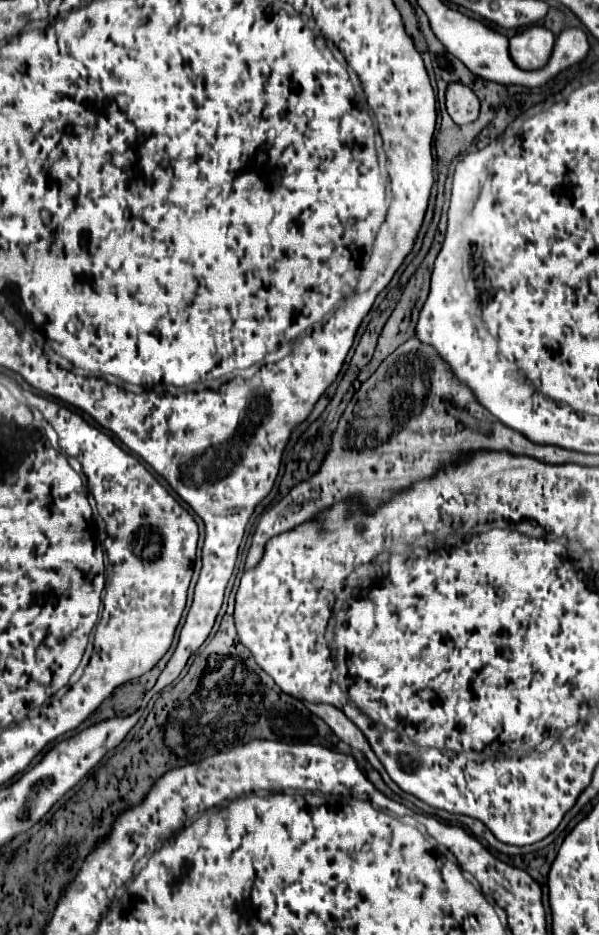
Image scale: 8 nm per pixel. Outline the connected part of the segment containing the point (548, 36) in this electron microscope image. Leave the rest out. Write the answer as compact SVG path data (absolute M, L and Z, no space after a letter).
M530 25L510 39L510 55L522 69L540 69L554 47L554 35L542 25Z

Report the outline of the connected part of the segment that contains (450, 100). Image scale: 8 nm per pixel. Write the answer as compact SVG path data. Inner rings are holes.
M452 81L446 87L446 109L448 115L454 119L454 123L464 125L464 123L472 123L478 117L480 101L468 85L462 85L460 81Z

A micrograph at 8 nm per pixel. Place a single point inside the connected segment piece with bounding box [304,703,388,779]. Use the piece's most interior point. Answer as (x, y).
(346, 730)

